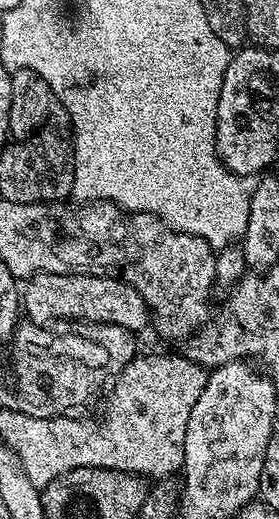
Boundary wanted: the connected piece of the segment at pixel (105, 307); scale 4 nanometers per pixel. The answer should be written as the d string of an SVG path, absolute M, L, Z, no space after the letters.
M39 271L25 280L21 306L29 322L43 325L53 324L53 319L78 319L74 321L123 327L138 333L148 323L148 308L140 293L121 279L109 279L106 275L65 275Z

